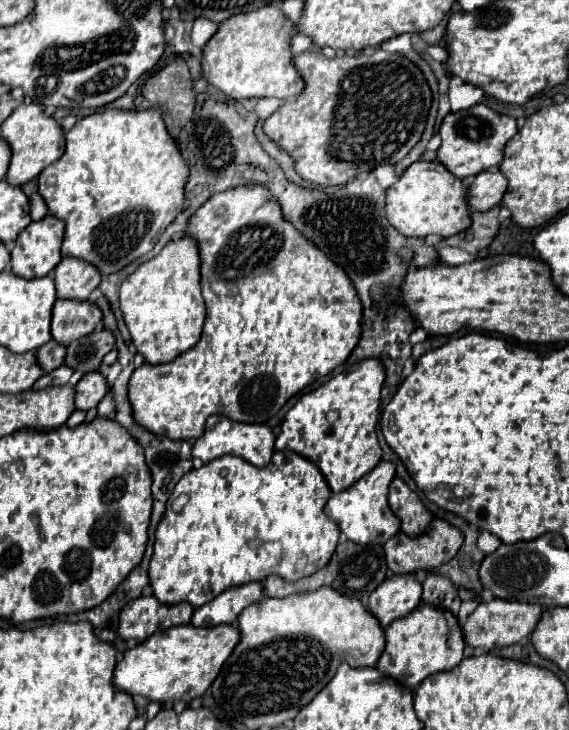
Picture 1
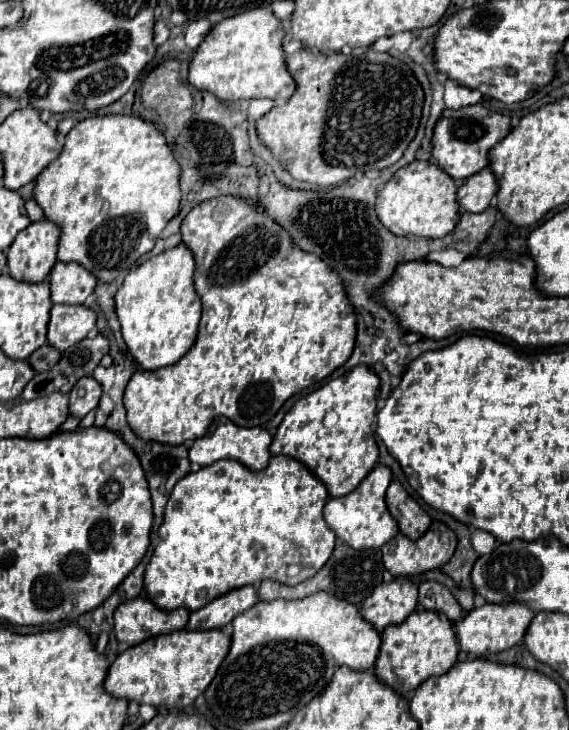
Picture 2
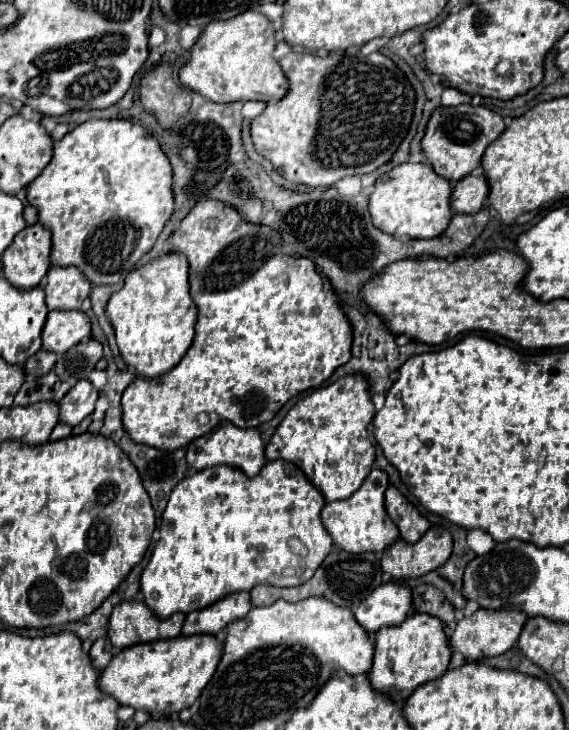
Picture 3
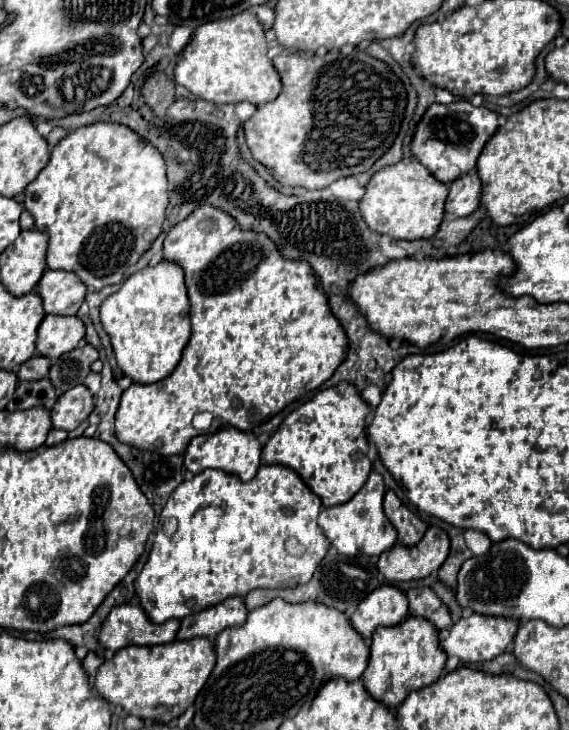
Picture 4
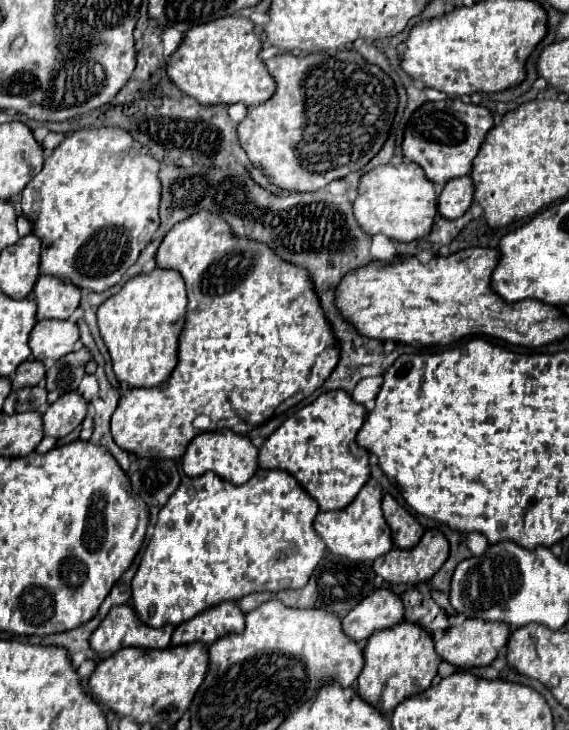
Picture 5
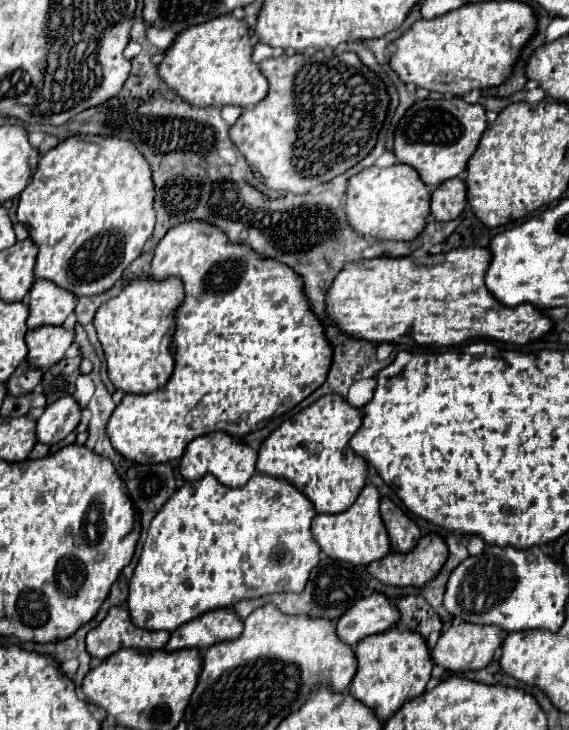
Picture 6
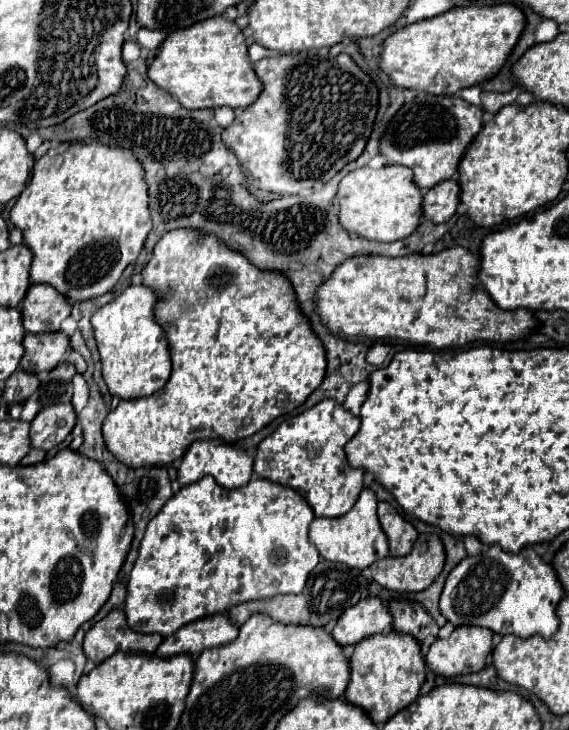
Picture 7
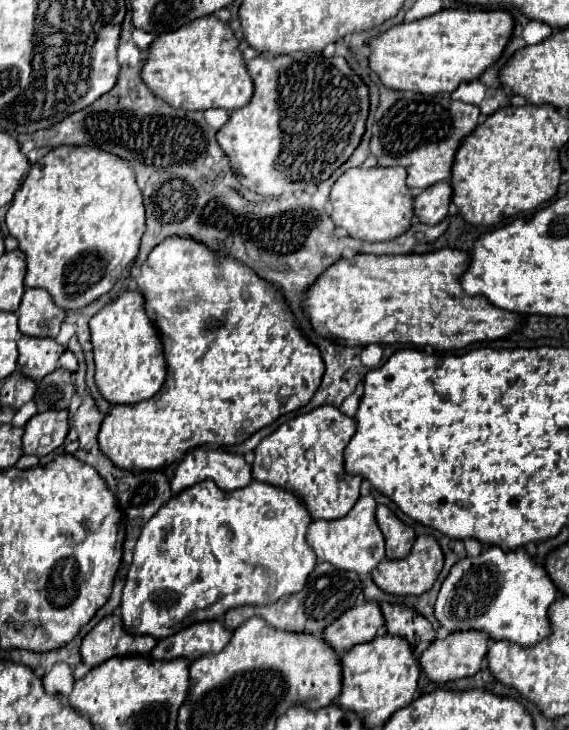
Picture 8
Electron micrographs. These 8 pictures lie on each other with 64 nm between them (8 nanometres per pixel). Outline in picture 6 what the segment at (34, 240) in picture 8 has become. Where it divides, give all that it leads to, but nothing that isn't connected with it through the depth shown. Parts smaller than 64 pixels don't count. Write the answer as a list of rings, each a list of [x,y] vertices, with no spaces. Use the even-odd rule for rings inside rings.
[[[96,136],[62,140],[40,158],[16,210],[18,222],[26,226],[38,246],[34,278],[50,280],[74,296],[110,290],[152,236],[156,222],[152,202],[150,166],[134,144]]]

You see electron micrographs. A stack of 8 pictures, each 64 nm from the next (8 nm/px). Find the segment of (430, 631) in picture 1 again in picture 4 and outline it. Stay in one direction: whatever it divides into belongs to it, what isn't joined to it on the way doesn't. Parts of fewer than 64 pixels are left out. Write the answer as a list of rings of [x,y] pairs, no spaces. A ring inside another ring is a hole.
[[[406,618],[404,622],[384,628],[380,626],[372,634],[370,644],[370,660],[368,668],[362,674],[362,682],[366,692],[380,704],[388,708],[396,708],[404,702],[404,698],[428,684],[436,682],[444,670],[446,654],[438,646],[436,628],[424,618]]]

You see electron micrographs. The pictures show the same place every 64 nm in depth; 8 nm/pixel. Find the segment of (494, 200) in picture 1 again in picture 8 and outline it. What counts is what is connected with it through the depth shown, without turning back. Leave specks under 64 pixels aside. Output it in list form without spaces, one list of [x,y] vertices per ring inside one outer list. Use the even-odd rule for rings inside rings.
[[[438,182],[418,196],[414,196],[414,216],[422,224],[438,224],[446,212],[452,198],[452,188],[448,182]]]

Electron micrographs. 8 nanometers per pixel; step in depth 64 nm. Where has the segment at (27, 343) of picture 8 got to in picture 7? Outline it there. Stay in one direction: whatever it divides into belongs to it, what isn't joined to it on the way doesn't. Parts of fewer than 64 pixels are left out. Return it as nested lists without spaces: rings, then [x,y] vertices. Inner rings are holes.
[[[64,332],[56,334],[26,334],[22,340],[24,356],[22,368],[30,374],[46,374],[56,364],[62,362],[68,350],[68,336]]]

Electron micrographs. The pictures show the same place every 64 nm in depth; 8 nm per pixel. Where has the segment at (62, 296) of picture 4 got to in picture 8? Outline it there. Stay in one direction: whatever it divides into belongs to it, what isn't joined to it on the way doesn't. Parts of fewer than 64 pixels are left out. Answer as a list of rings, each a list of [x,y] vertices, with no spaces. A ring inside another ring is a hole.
[[[28,288],[24,292],[16,314],[18,330],[24,336],[34,338],[56,338],[60,332],[60,324],[66,316],[66,312],[52,302],[48,292],[40,288]]]

